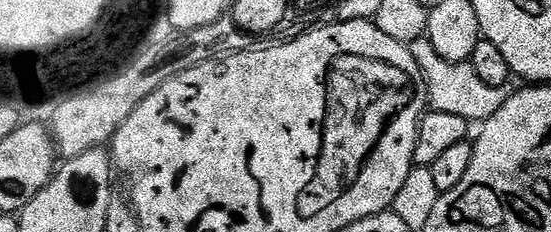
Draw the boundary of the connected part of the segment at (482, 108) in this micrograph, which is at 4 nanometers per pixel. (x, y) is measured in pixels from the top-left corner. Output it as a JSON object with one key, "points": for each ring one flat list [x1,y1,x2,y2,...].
{"points":[[428,37,415,40,408,48,411,56,415,56,415,64,419,64,423,80,429,89,429,110,447,112,451,116,463,116,463,120,467,120,470,124,483,124,491,116,495,116,495,112,499,112,503,104,507,104,507,100,514,92,514,87,509,84,503,86,483,84,483,79,475,73,472,61,443,60,443,56,435,52]]}

